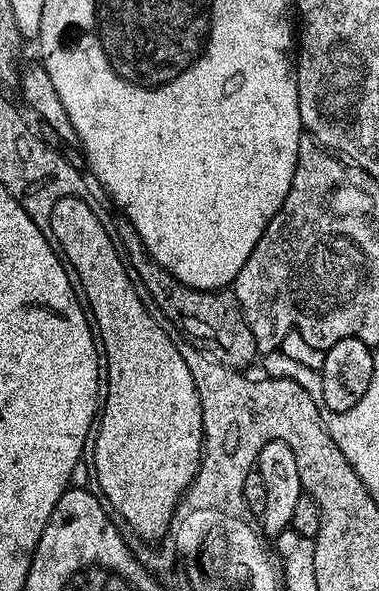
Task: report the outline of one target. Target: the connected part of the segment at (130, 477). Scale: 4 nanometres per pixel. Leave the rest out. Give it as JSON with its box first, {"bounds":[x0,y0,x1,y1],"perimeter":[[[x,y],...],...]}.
{"bounds":[50,197,203,540],"perimeter":[[[66,197],[57,200],[51,213],[50,233],[57,236],[57,240],[61,240],[58,257],[69,268],[69,274],[78,278],[89,296],[89,328],[94,333],[95,345],[99,349],[101,409],[93,430],[95,478],[99,481],[104,494],[102,497],[109,506],[111,501],[110,509],[116,515],[119,513],[128,522],[127,526],[130,529],[143,531],[147,535],[154,534],[159,540],[168,533],[171,518],[181,497],[199,474],[199,466],[203,460],[200,447],[200,437],[203,434],[203,404],[199,399],[197,384],[193,380],[193,372],[189,372],[189,364],[185,364],[176,339],[171,339],[163,331],[164,323],[151,310],[152,315],[147,311],[148,303],[137,289],[121,257],[112,231],[103,227],[95,208],[92,203],[81,198]]]}

